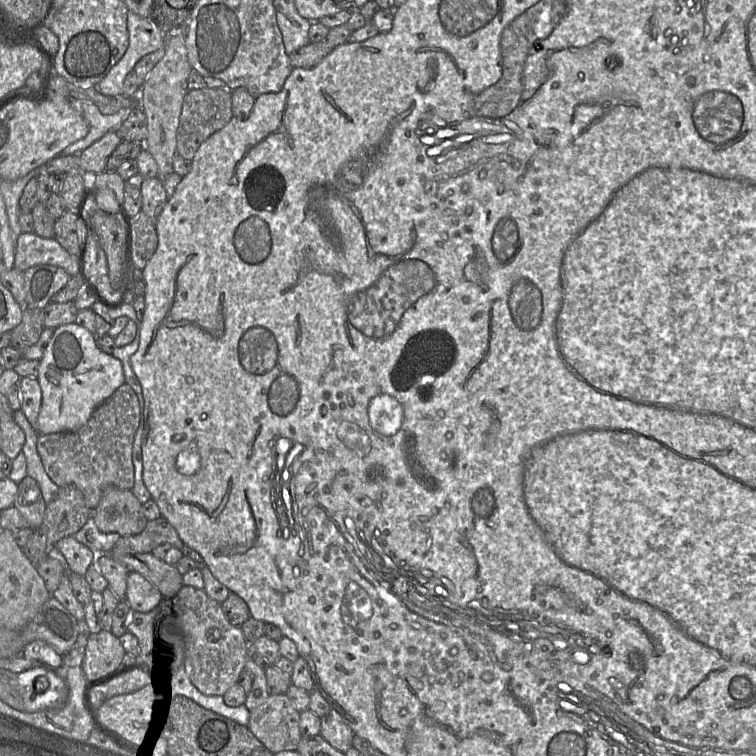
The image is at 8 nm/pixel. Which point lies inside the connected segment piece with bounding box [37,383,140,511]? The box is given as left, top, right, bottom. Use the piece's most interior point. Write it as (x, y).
(97, 455)

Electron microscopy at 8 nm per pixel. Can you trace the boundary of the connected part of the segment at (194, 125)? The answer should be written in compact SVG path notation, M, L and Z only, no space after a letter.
M201 88L187 92L176 134L176 151L184 159L192 161L199 146L212 134L222 129L233 117L232 90Z

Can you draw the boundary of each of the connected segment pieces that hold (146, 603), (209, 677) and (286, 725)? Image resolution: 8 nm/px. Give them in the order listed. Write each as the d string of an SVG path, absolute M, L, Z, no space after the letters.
M137 572L127 576L125 601L133 612L152 612L162 603L155 586Z
M182 586L170 602L170 609L178 621L185 645L185 670L193 685L205 695L223 696L237 681L250 657L250 644L246 640L241 626L233 625L225 616L221 603L212 599L203 589Z
M285 694L269 695L260 705L250 710L248 728L273 754L297 750L302 734L299 727L300 712Z

